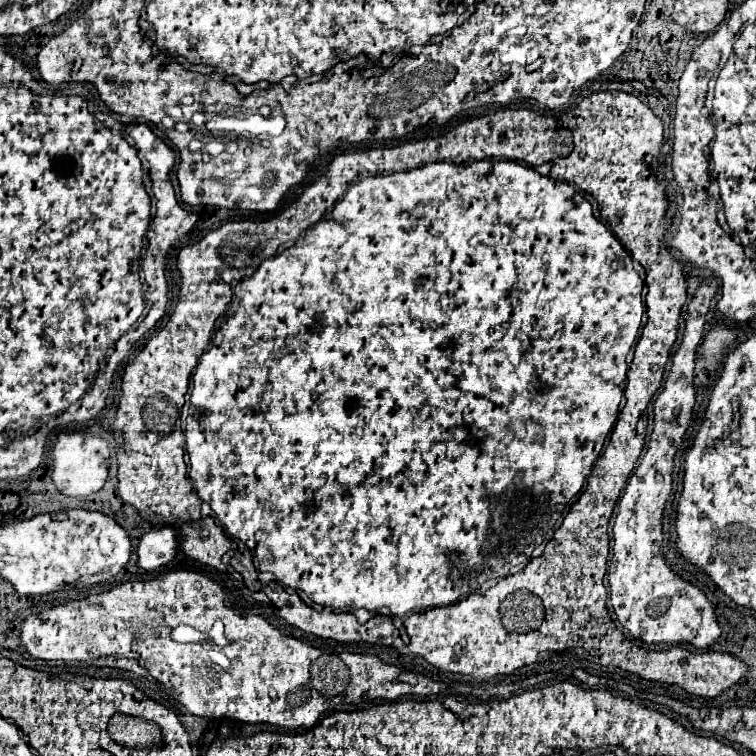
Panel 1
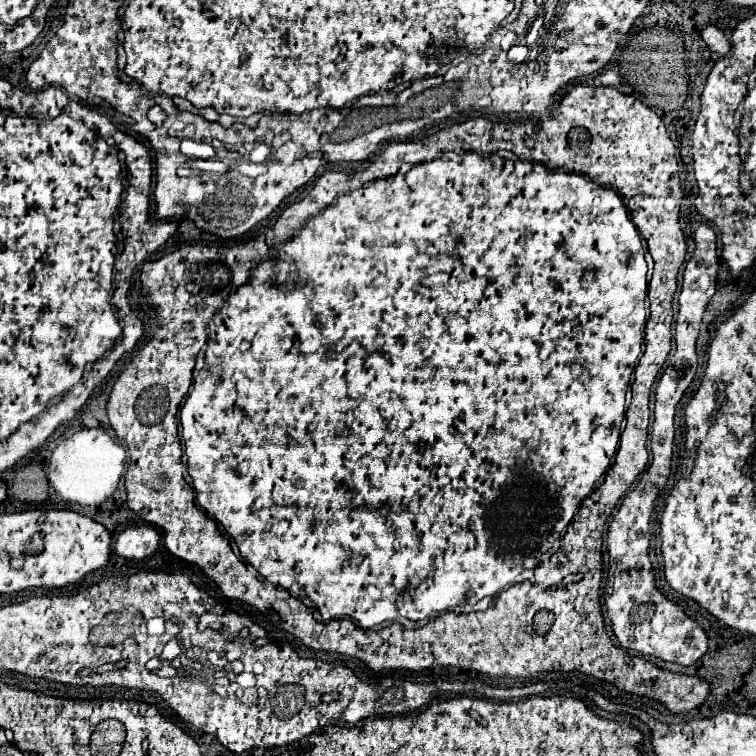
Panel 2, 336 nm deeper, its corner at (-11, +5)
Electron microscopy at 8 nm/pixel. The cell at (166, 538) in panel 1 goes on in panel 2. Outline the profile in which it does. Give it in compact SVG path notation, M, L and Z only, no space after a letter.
M151 525L127 527L125 531L121 531L115 537L113 551L125 559L143 559L143 557L155 553L159 539L161 539L159 531Z

